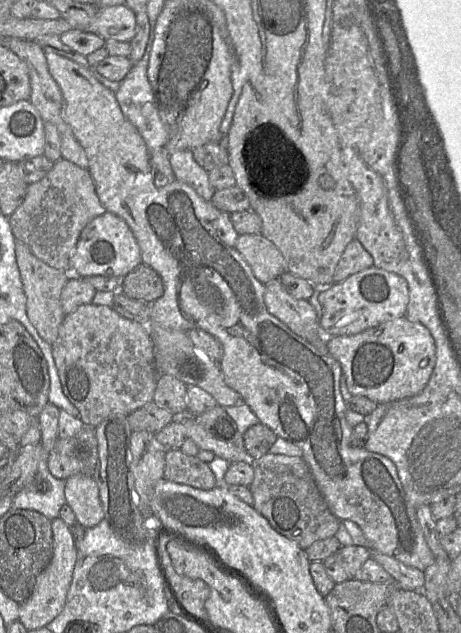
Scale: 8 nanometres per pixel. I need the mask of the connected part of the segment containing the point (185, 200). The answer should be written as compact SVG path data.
M45 51L45 58L51 76L59 85L63 96L62 117L70 125L73 133L83 149L86 152L89 166L88 171L94 181L97 196L101 204L108 212L111 212L122 218L131 229L141 251L142 263L155 270L162 278L164 284L164 293L162 297L150 305L150 319L148 327L161 327L165 330L178 330L188 332L192 329L201 329L217 339L222 347L222 358L219 367L223 373L225 383L233 390L237 391L254 414L259 422L269 427L278 437L283 438L290 443L298 446L302 450L302 458L310 468L313 478L324 497L330 511L339 520L351 520L355 522L362 530L366 539L371 544L371 549L395 558L406 566L425 571L434 561L431 552L424 538L418 519L416 517L415 507L410 503L400 479L398 477L395 464L386 456L379 453L366 450L364 447L354 447L351 444L353 427L351 427L345 417L347 403L342 397L340 391L340 378L342 369L338 361L328 354L323 354L318 348L313 346L307 340L291 331L282 321L271 315L264 302L265 284L261 283L253 274L250 266L234 247L229 247L223 243L216 234L214 221L219 217L221 211L217 209L212 202L205 201L196 191L186 183L174 180L164 186L156 186L154 177L151 172L150 155L146 143L136 127L124 116L115 93L100 83L93 75L93 68L82 66L64 56L51 51Z

